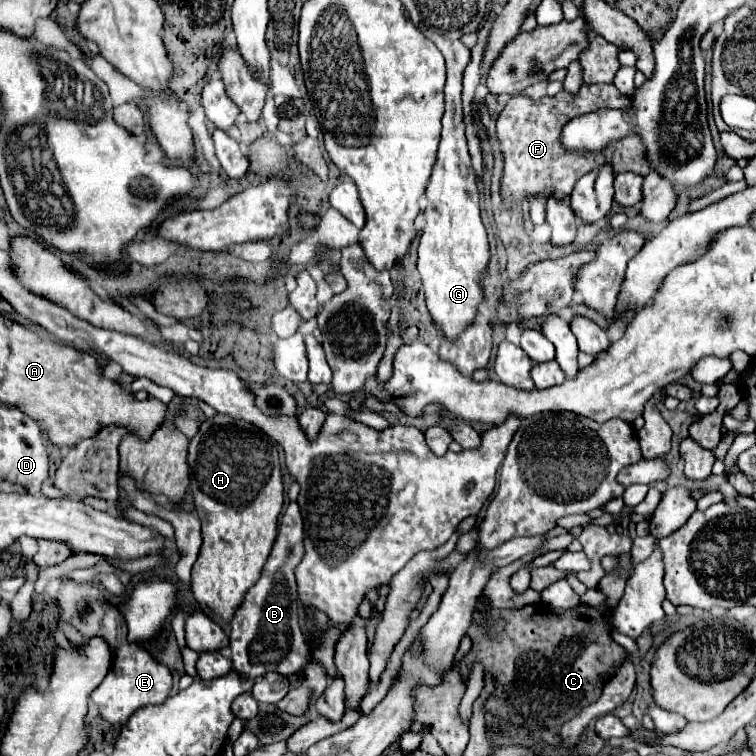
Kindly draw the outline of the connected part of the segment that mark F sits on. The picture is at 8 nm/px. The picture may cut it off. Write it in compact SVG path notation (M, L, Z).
M582 84L578 94L560 92L552 98L540 100L532 100L528 96L514 96L496 120L496 138L500 142L500 150L504 156L504 174L500 180L504 204L512 206L516 200L536 194L542 194L546 198L566 198L570 196L580 176L600 166L612 166L616 174L636 172L640 176L646 176L650 172L650 166L644 158L640 138L636 136L624 138L622 142L612 144L612 148L600 154L570 154L560 146L560 130L572 118L600 108L624 108L628 104L630 98L620 94L614 84Z

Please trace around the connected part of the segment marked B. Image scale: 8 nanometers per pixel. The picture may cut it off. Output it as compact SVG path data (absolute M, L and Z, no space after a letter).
M290 502L278 538L262 568L258 582L248 590L242 606L236 610L230 626L230 650L234 672L246 680L258 680L264 672L296 674L310 660L310 648L300 630L300 604L294 570L304 558L304 522L298 502Z

